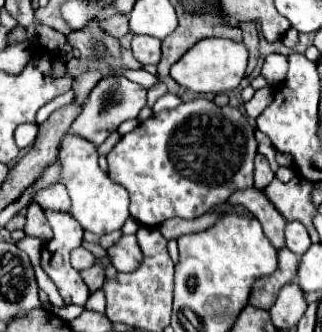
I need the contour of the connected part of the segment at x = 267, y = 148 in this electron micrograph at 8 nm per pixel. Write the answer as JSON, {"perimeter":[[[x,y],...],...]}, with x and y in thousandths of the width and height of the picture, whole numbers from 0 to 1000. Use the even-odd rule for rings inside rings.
{"perimeter":[[[801,389],[792,395],[792,413],[801,425],[801,458],[826,473],[835,485],[842,512],[848,515],[851,527],[866,506],[866,497],[857,488],[854,467],[860,452],[848,443],[842,422],[829,407],[804,395]]]}

